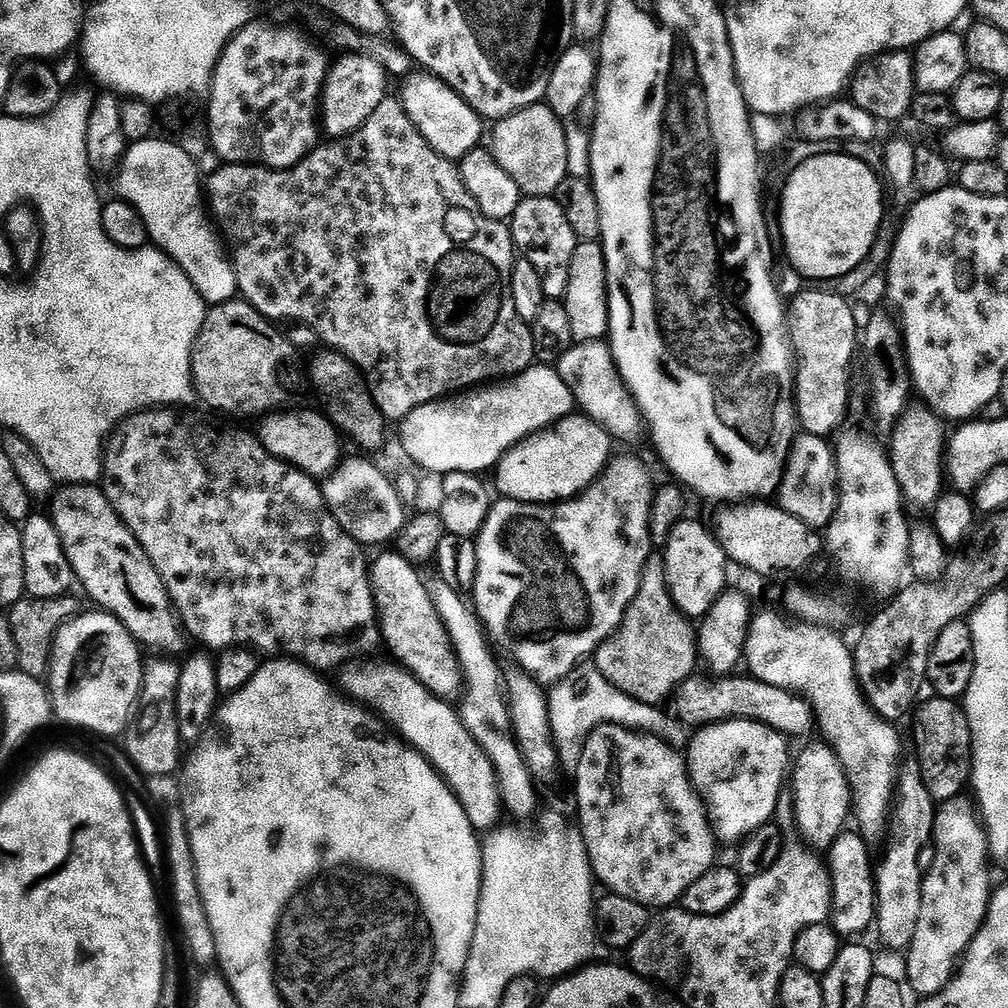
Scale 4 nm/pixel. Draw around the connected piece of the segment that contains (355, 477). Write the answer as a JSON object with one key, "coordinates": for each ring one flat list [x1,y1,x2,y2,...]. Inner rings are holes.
{"coordinates":[[347,460,337,464,335,472,331,473,330,478,323,481,322,491,328,508,336,515,336,521,340,523,340,527,349,532,361,546,384,544,387,540,395,541,406,523,406,509,399,500,399,494,396,493,395,483,389,477,388,480,384,477,382,469,368,468,368,464,364,460]]}

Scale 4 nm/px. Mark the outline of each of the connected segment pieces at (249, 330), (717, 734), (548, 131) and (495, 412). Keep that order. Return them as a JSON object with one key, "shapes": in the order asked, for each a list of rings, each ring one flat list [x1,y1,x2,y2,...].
{"shapes":[[[235,298,207,309,205,324,198,334,192,354,193,386,201,405,209,404,214,411,229,412,232,416,255,418,263,418,295,405,292,403,303,394,304,384,306,388,306,372,300,369,300,356,295,346,275,326,267,315,258,311,247,299]],[[722,720,718,724,701,727,697,732,700,733,691,737,686,749,688,771,692,773,692,781,707,800,715,831,723,839,725,836,728,840,743,841,773,819,776,803,780,800,780,787,783,784,785,787,786,777,790,772,789,741,784,733,777,732,775,728,761,724,758,720]],[[541,102,495,121,493,128,496,129,493,132,491,129,490,132,490,140,492,136,492,144,490,143,492,156,502,166,502,170,506,170,506,174,510,174,510,178,514,178,514,182,518,182,520,193,524,196,555,197,558,186,562,186,562,182,569,177,566,132,563,130,561,117,556,116,554,110,549,108,547,103]],[[551,367,542,369,536,376,536,388,529,392,528,378,528,372,519,372,503,382,477,386,459,394,445,396,444,399,435,400,426,406,418,406,398,424,400,444,404,447,405,454,421,464,426,471,438,474,484,474,487,468,488,471,495,469,503,458,500,448,517,439,516,428,529,428,527,431,535,434,569,415,570,408,564,404,550,409,549,412,544,409,548,392,552,392,556,400,569,395,567,386,560,383,560,376,555,370]]]}

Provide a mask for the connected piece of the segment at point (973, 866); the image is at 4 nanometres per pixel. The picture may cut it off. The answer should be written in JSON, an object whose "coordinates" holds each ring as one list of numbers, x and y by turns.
{"coordinates":[[964,798,945,800,936,810,936,853,932,856,932,865,927,865,923,873,921,913,913,942,906,952,906,984,920,998,938,995,951,983,972,939,983,926,993,896,994,883,988,877,987,834,977,809,969,804]]}

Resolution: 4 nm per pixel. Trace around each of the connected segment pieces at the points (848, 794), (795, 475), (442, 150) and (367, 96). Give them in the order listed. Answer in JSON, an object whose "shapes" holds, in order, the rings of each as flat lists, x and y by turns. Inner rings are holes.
{"shapes":[[[827,743,806,747,792,764,790,788,794,792,794,818,803,837,812,849,826,852,845,829,850,816,854,795,848,777,835,753]],[[805,432,797,435,784,468,783,482,776,495,780,508,798,517,813,530,827,529,839,510,839,471,835,451,828,443,830,442,825,437],[807,479,810,482,806,482]],[[420,74,424,76,411,75,404,83,404,93,398,96,399,102,406,110,406,114,410,118,410,122,414,122,414,126,418,126,418,130,422,134,422,138,426,138,426,142,430,142,430,146,434,150,438,150,438,154,442,154,447,160,461,161,466,154,470,154,470,150,481,147,483,138,486,136,485,121,476,111,466,103,449,84,443,84,441,80,436,79,430,74]],[[346,54,340,61,333,63,328,69,328,76,324,80,324,90,318,101,318,120,332,138,349,136,357,132,378,110,378,106,389,95,388,82,383,67,377,62,363,55]]]}

